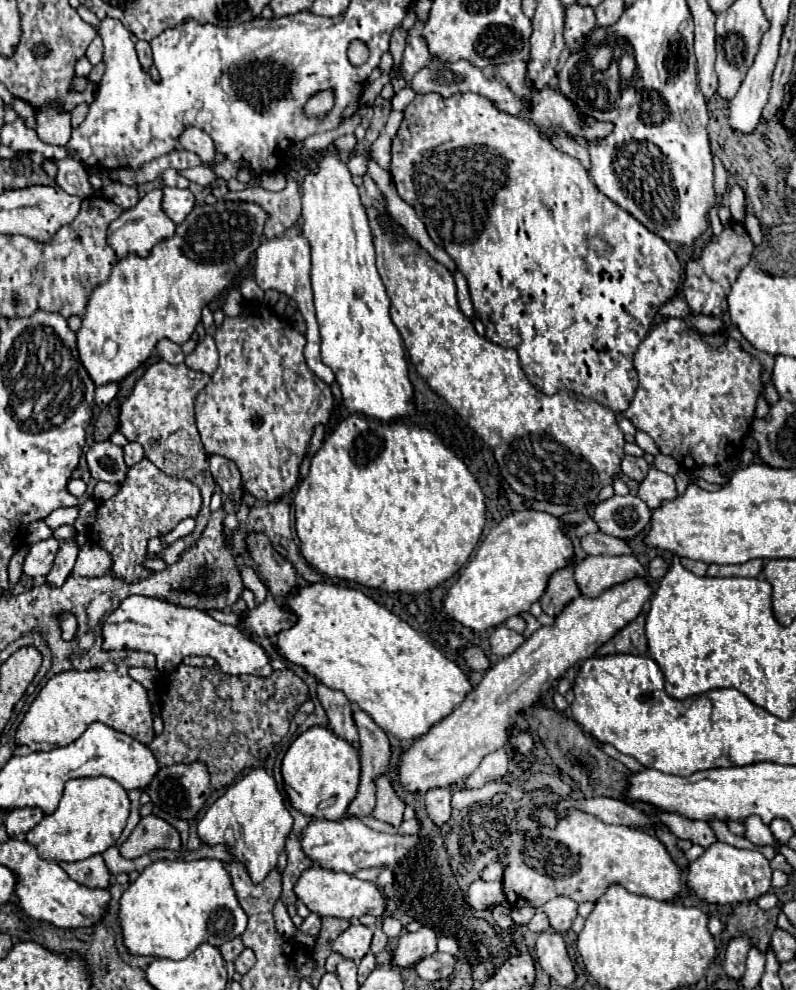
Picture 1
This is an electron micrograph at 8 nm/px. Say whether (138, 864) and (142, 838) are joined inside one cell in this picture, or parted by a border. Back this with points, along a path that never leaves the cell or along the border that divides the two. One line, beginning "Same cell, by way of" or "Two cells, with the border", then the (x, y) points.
Two cells, with the border (119, 847), (120, 853), (126, 859), (136, 859), (136, 857), (141, 857), (156, 849), (174, 851)

